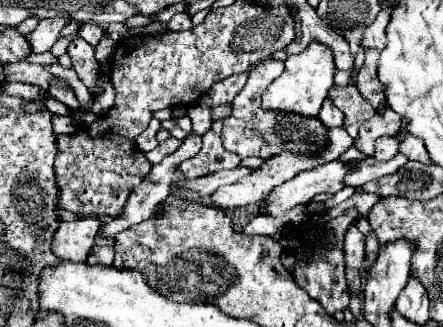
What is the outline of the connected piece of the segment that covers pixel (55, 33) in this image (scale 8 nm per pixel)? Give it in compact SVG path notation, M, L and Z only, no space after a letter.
M43 18L39 20L37 28L33 32L27 34L27 40L31 44L33 52L47 52L51 50L51 46L59 40L63 26L67 26L71 22L71 18Z

